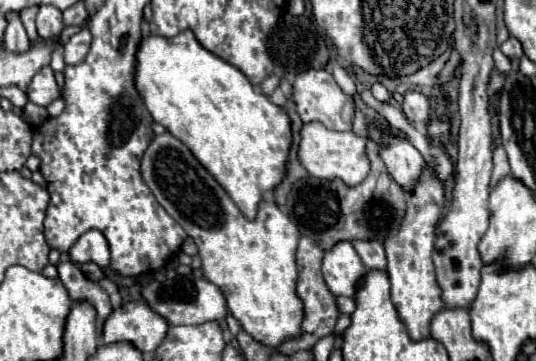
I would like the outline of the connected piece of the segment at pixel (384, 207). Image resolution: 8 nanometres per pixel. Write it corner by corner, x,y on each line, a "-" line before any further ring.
369,141
367,155
371,161
371,173
369,177
355,185
347,187
341,179
333,181
321,181
315,177
309,177
305,181
299,181
293,185
285,211
289,219
297,225
301,235
309,235
323,251
329,251
339,241
353,241
353,239
377,239
383,243
389,235
397,235
401,221
405,217
405,193
403,189
391,179
387,189
379,189
379,177
387,173
387,167
381,159
381,145
375,141

